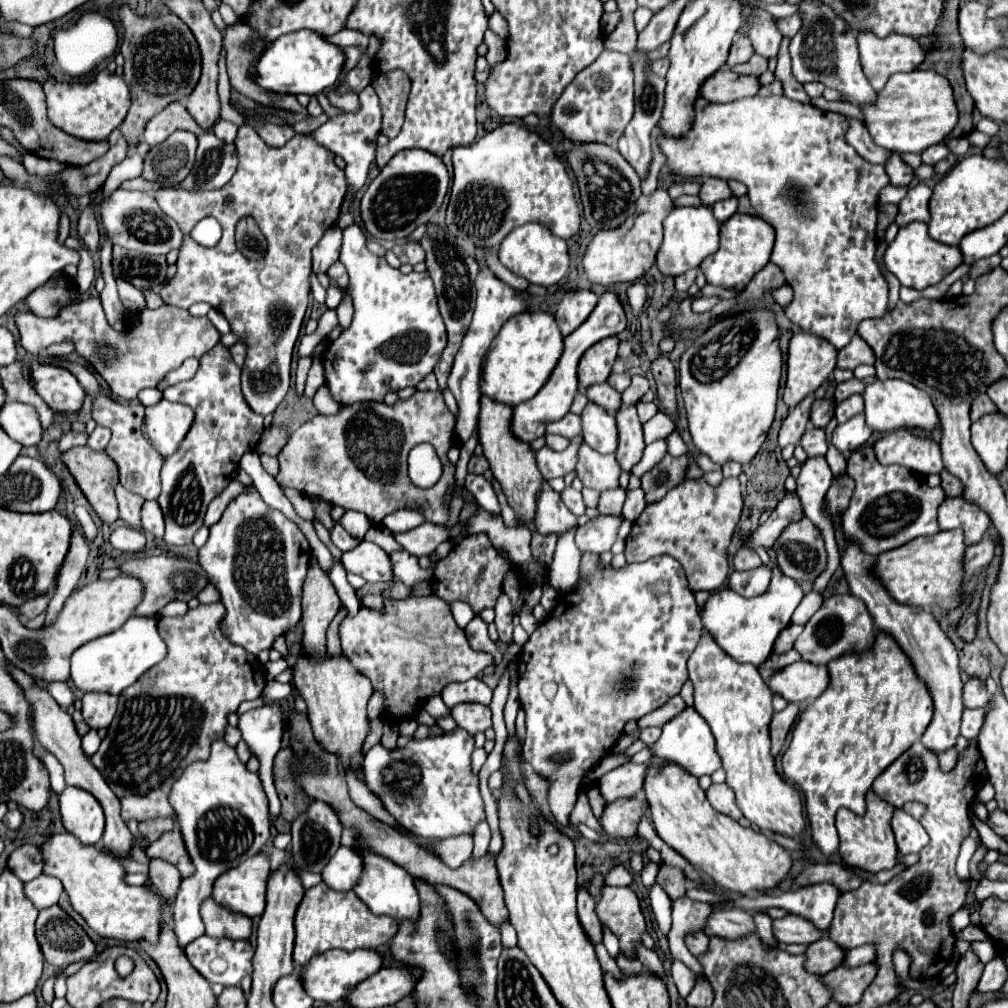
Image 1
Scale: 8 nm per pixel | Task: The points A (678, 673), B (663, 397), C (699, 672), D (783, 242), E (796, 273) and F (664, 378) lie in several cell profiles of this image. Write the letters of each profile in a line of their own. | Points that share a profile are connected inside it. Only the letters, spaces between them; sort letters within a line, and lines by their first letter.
A
B F
C
D E

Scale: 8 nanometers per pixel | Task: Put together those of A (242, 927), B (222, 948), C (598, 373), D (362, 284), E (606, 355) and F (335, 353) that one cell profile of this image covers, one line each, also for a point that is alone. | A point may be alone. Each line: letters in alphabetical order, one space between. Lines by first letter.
A
B
C E
D F

